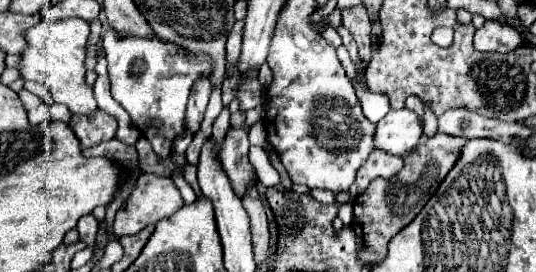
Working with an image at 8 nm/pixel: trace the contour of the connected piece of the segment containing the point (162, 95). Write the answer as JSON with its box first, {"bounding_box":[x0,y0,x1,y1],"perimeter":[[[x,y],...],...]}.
{"bounding_box":[102,30,212,158],"perimeter":[[[112,30],[104,34],[102,46],[108,60],[114,100],[130,114],[130,120],[150,140],[154,152],[160,158],[166,158],[171,153],[174,138],[184,130],[186,102],[196,76],[210,76],[212,72],[208,56],[186,60],[170,42],[162,42],[158,38],[120,38]]]}

